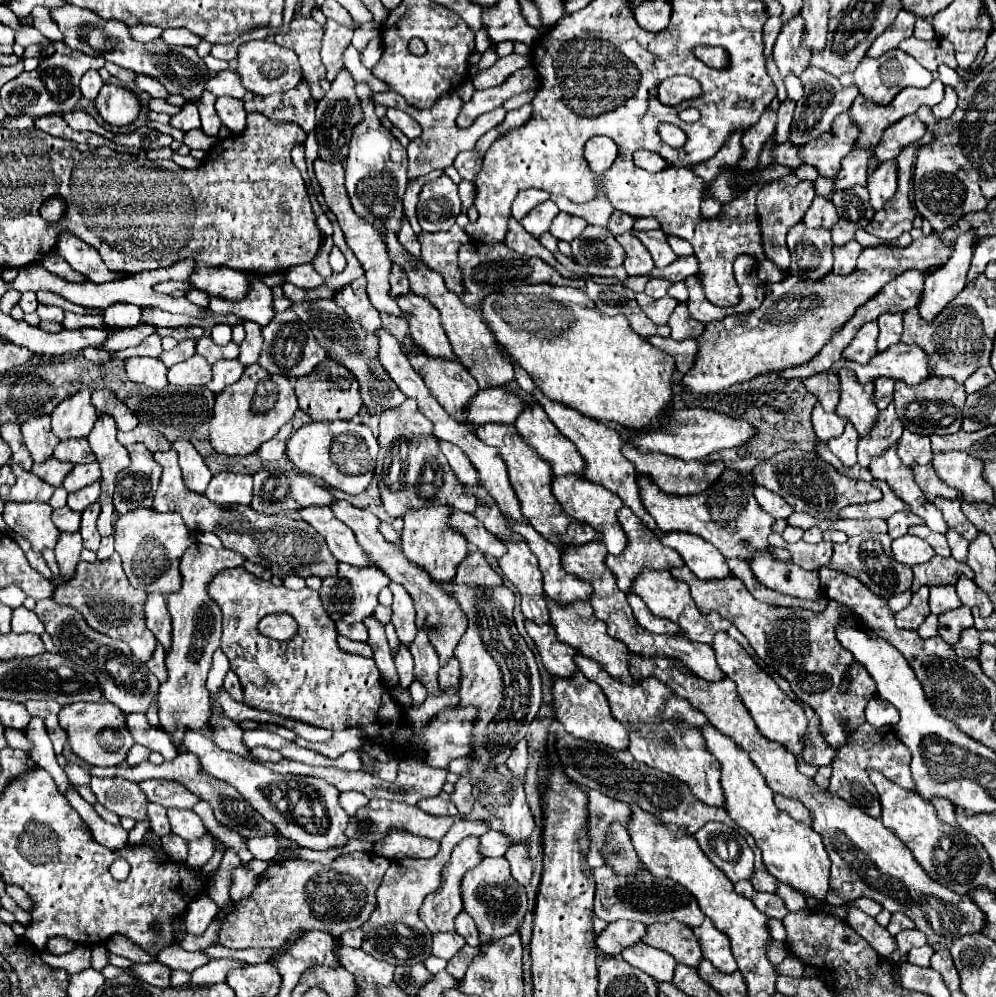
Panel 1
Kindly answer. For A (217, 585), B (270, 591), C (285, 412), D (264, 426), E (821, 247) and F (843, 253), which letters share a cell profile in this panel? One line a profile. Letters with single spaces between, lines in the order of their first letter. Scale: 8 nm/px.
A B
C D
E
F

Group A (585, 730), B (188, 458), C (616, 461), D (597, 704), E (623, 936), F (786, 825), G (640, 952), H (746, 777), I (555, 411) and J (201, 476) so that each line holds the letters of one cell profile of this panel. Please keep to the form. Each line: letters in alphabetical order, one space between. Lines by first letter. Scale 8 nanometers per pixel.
A D
B J
C I
E
F H
G

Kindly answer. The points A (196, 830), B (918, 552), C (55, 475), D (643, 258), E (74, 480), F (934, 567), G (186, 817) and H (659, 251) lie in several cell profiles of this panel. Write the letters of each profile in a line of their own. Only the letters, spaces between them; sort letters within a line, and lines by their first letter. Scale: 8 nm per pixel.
A G
B
C
D
E
F
H

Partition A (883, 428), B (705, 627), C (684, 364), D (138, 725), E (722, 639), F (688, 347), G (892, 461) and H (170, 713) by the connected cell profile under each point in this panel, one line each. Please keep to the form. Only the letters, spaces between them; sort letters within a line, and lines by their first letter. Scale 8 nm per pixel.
A
B
C F
D
E
G
H

